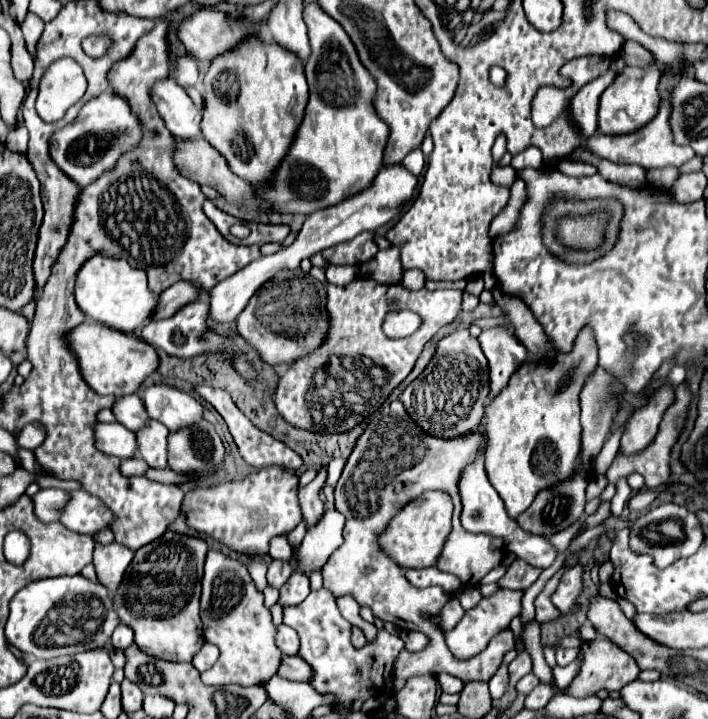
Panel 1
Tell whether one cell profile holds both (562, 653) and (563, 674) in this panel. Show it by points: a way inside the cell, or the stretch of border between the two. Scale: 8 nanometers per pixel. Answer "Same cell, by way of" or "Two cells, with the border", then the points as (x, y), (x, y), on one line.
Two cells, with the border (557, 665), (560, 665), (561, 667), (566, 667), (569, 664), (573, 663), (573, 661), (575, 661), (576, 659)

